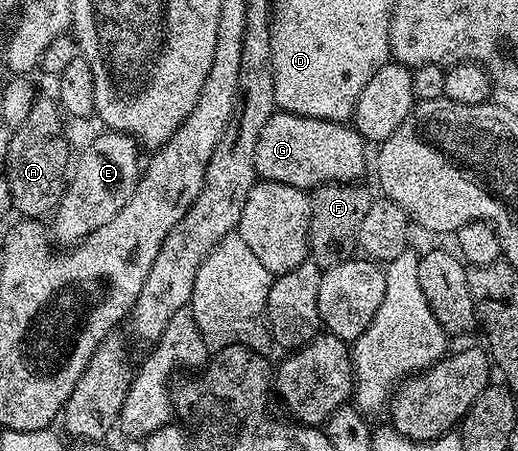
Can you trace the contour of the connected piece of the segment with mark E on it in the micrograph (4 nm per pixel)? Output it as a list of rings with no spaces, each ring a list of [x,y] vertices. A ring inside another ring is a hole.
[[[104,130],[101,133],[101,136],[94,137],[81,150],[80,157],[77,160],[75,157],[70,168],[70,175],[66,180],[64,196],[51,217],[51,220],[53,219],[52,224],[50,223],[51,231],[54,233],[55,239],[57,236],[64,243],[61,245],[75,246],[94,230],[98,230],[98,226],[106,226],[106,222],[110,222],[110,218],[114,218],[114,214],[118,214],[118,210],[122,210],[122,206],[126,206],[126,202],[130,202],[130,198],[140,181],[142,171],[140,152],[142,153],[142,148],[138,141],[132,136],[124,136],[120,132],[111,130]]]

